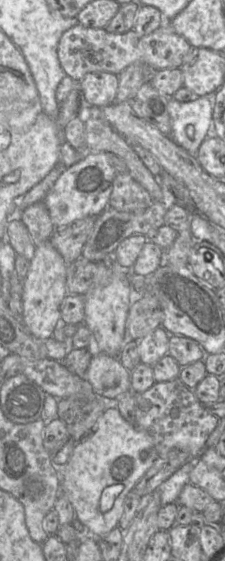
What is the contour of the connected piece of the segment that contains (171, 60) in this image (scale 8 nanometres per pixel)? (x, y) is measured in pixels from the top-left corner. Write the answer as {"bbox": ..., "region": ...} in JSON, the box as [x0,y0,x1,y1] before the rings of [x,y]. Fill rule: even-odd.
{"bbox":[58,24,192,82],"region":[[[77,24],[65,31],[58,43],[59,63],[67,76],[75,82],[88,73],[109,72],[119,75],[133,63],[143,63],[156,71],[180,68],[192,46],[185,38],[175,33],[167,24],[148,35],[139,35],[135,30],[122,34],[113,34],[105,28],[87,28]]]}

